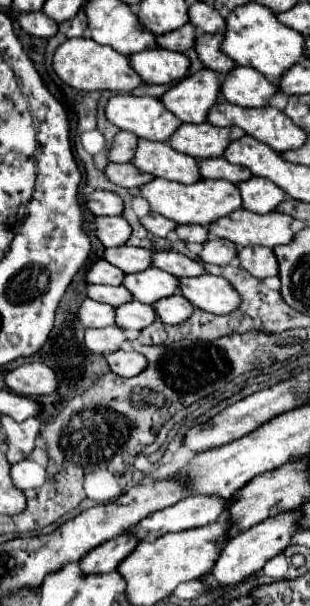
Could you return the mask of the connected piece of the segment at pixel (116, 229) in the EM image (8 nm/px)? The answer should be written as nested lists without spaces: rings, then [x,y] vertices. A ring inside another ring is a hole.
[[[96,217],[90,229],[100,237],[104,247],[120,247],[132,235],[132,227],[124,217]]]

